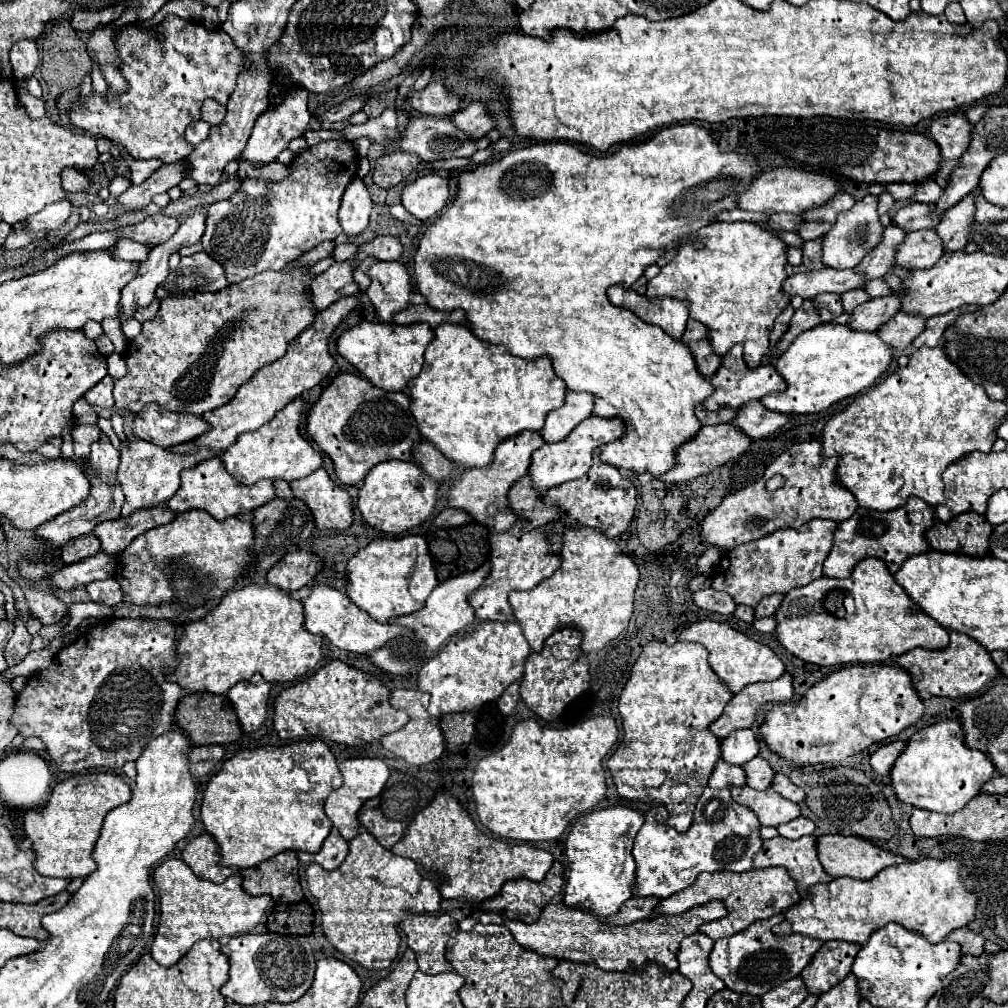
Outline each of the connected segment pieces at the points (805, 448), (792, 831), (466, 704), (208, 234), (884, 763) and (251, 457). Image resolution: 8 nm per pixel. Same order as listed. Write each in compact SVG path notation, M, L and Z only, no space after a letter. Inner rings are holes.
M819 441L793 445L767 467L765 475L757 483L739 489L739 493L727 495L721 505L705 517L701 525L701 539L713 547L735 549L737 545L761 539L779 529L797 529L811 519L831 519L835 523L845 521L855 513L857 501L837 483L835 467L837 459L823 457ZM773 475L785 477L785 485L775 493L769 493L765 489L765 481Z
M797 817L793 821L787 821L787 823L781 823L777 827L779 835L781 837L787 837L787 839L801 839L805 835L813 835L815 831L815 823L807 817Z
M479 621L467 637L453 637L435 657L419 671L419 689L431 695L429 715L439 719L447 713L473 711L495 701L511 683L523 677L523 665L531 649L523 637L519 623L487 623Z
M331 139L295 155L289 175L281 181L241 179L241 187L233 197L207 207L207 223L201 237L203 251L225 267L231 283L269 269L281 271L283 265L295 261L305 251L343 233L337 211L347 185L357 177L357 165L359 155L351 141Z
M891 741L887 745L881 745L873 755L871 755L871 767L881 773L881 775L889 775L891 765L895 763L895 759L901 755L901 751L905 749L903 741Z
M295 399L277 411L275 417L269 423L261 425L257 431L239 435L239 439L225 453L221 453L221 463L225 463L227 473L243 485L255 485L259 479L295 481L319 469L323 461L321 453L315 451L299 431L303 421L303 405L303 399Z

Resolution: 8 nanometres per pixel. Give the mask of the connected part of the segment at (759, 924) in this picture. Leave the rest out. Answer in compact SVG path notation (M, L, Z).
M783 913L763 919L763 921L755 921L745 931L733 935L733 937L727 937L727 939L719 939L715 943L711 957L709 957L709 965L711 965L713 973L731 991L761 997L763 993L781 985L783 981L797 977L803 971L803 967L813 959L813 955L819 951L819 947L823 945L819 939L811 939L811 937L803 937L803 935L789 935L787 939L775 937L771 933L771 927L773 927L773 923L781 923L781 921L783 921Z

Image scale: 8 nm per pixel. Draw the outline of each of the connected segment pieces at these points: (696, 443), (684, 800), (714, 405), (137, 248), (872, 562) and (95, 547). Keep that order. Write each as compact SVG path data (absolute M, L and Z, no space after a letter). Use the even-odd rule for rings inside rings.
M725 423L725 425L707 425L707 427L701 427L697 431L697 435L693 439L687 441L687 445L683 443L677 453L675 453L675 467L671 471L665 471L663 475L657 475L655 479L659 481L665 481L665 483L683 483L683 481L691 481L693 477L697 475L705 475L705 473L711 473L713 469L725 465L727 461L739 457L741 453L745 453L751 445L751 439L745 435L745 433L739 433L733 425Z
M647 643L619 697L623 741L607 761L617 793L629 801L665 805L673 815L669 825L685 833L711 771L721 759L719 739L707 727L723 713L731 697L733 693L709 667L703 645Z
M741 345L731 347L731 351L727 355L723 355L721 367L717 369L717 373L709 381L715 387L715 393L703 401L703 407L707 411L715 411L715 409L721 409L721 407L727 407L727 405L737 409L743 403L757 401L757 399L773 393L773 391L783 391L785 389L785 381L777 377L777 371L775 371L773 365L761 365L761 367L749 369L743 361L743 347Z
M125 237L119 239L113 245L113 257L119 259L119 261L137 261L137 263L141 263L141 261L147 259L147 253L149 253L147 245L137 243L133 239L125 239Z
M875 557L857 563L849 579L821 577L805 587L791 589L785 593L773 617L777 619L777 641L801 661L821 667L885 661L891 655L903 655L915 647L943 649L949 641L947 631L909 601L883 561ZM847 593L855 601L853 615L845 615L843 599Z
M87 533L83 537L75 537L75 541L69 541L67 545L61 547L61 559L63 563L71 565L71 563L77 563L85 557L91 557L95 553L99 553L99 539L93 535L93 533Z

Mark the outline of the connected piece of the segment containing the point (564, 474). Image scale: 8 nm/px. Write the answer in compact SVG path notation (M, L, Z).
M591 415L583 423L579 423L563 441L547 443L547 445L535 449L533 457L531 457L531 467L527 473L531 477L533 489L539 493L545 493L551 487L557 487L561 483L583 477L589 469L593 449L603 443L611 443L611 441L619 439L623 435L623 429L625 429L625 425L619 419L599 419L599 417Z

